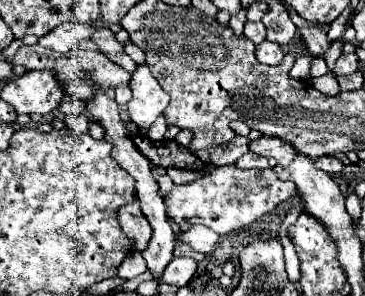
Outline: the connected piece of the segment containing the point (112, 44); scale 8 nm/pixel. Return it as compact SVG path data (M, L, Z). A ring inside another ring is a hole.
M99 30L97 34L93 34L93 42L103 54L123 54L123 44L111 30Z

